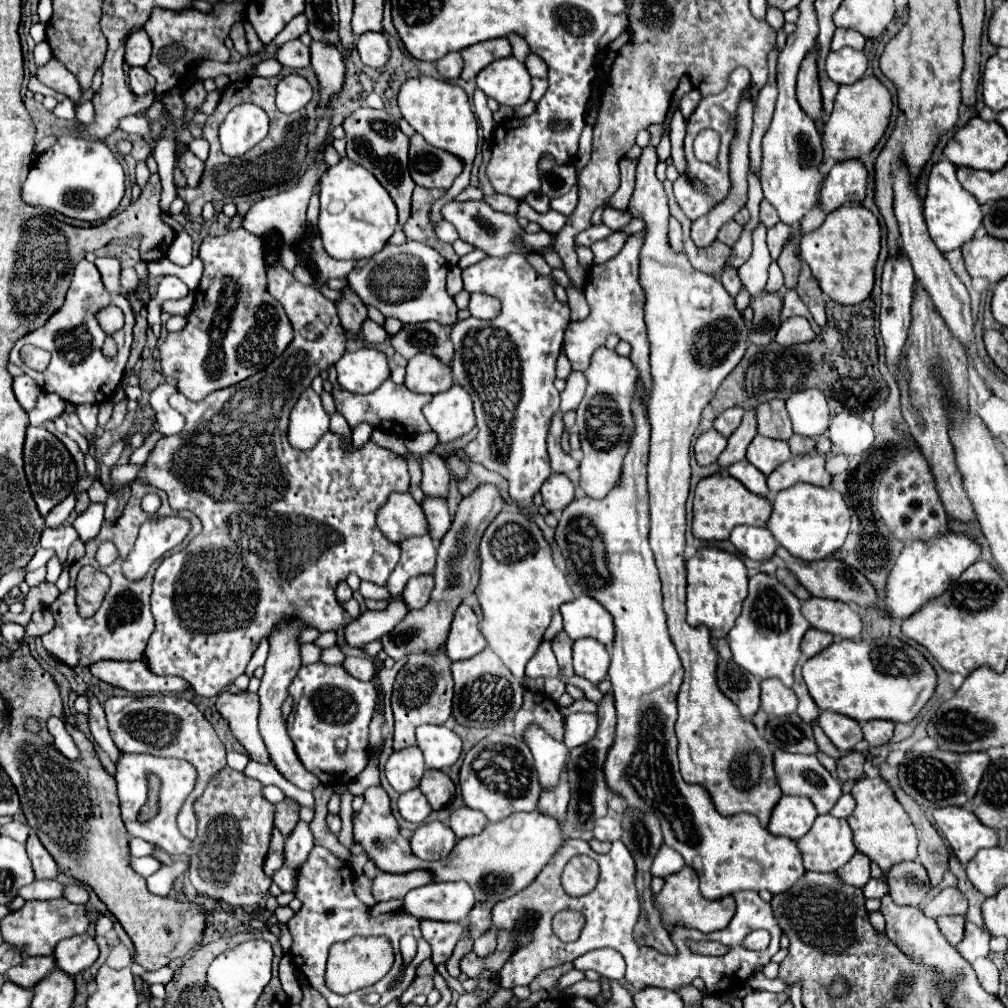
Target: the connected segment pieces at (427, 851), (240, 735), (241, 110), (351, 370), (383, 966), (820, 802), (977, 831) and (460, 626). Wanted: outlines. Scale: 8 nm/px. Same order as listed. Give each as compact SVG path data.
M429 822L429 824L421 824L413 838L411 838L411 850L415 852L417 858L433 862L433 860L441 860L447 858L451 848L455 846L457 838L451 832L451 828L443 822Z
M227 690L217 696L215 706L217 706L219 714L229 722L233 736L249 752L249 758L267 764L269 754L267 754L267 748L259 734L259 712L261 712L259 694L251 694L251 692L231 694Z
M255 104L235 106L219 129L223 152L228 156L243 156L255 144L259 144L269 130L269 118L263 108Z
M357 348L345 352L335 364L335 370L341 388L359 394L373 392L383 380L389 378L387 358L375 348Z
M353 936L347 942L337 942L329 950L327 974L325 974L327 986L337 994L349 994L373 986L389 972L394 958L391 942L387 942L383 936Z
M775 752L775 774L783 794L811 798L819 814L829 814L843 794L841 782L821 766L817 756Z
M951 806L933 810L933 820L949 840L949 846L955 850L955 856L961 864L967 864L977 854L977 850L999 844L997 832L983 826L977 816L965 808Z
M461 604L455 612L451 632L449 632L449 638L445 644L447 656L453 662L467 660L467 658L479 654L479 650L483 650L485 646L487 646L487 640L479 630L479 620L477 620L475 612L467 604Z

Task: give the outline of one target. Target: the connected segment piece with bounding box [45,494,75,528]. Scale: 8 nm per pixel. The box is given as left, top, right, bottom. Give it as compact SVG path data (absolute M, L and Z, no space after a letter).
M71 494L71 496L67 496L67 500L63 500L63 504L57 504L57 506L45 516L45 528L59 528L59 526L67 520L67 516L71 514L73 506L75 506L75 496Z

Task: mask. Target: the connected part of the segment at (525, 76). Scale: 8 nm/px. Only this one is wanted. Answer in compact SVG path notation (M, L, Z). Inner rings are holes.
M515 56L499 58L477 74L477 86L499 104L519 106L529 100L531 76Z

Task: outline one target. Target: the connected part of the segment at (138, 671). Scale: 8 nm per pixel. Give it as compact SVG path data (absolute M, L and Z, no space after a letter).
M99 660L91 664L91 674L111 686L129 690L129 692L181 692L189 688L185 680L175 676L155 676L149 672L143 660L137 662L117 662L117 660Z

